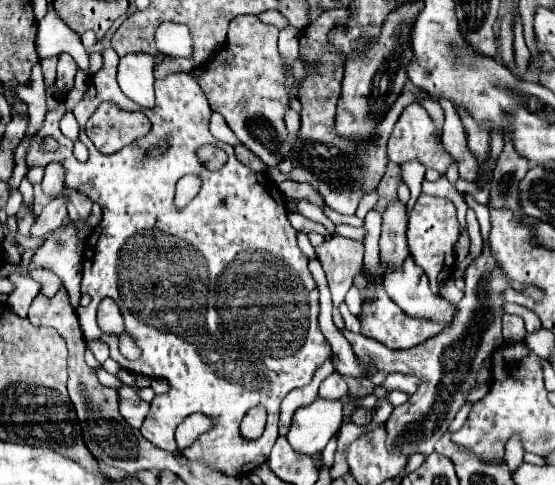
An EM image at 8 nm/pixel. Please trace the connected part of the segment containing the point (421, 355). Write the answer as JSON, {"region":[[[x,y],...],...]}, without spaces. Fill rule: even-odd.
{"region":[[[484,244],[484,252],[480,258],[472,260],[464,270],[464,298],[458,302],[458,312],[450,328],[442,330],[438,336],[418,344],[416,348],[408,350],[392,350],[382,342],[366,338],[364,334],[354,334],[348,330],[344,334],[352,344],[358,360],[369,369],[370,381],[375,386],[380,386],[385,377],[392,372],[403,374],[416,374],[420,378],[418,392],[404,404],[394,408],[386,422],[386,446],[392,454],[432,454],[434,444],[448,432],[450,422],[454,420],[456,412],[466,404],[470,390],[476,384],[476,376],[482,368],[484,358],[498,350],[504,342],[502,338],[502,304],[500,292],[508,288],[500,268],[494,264],[490,256],[488,244]]]}

